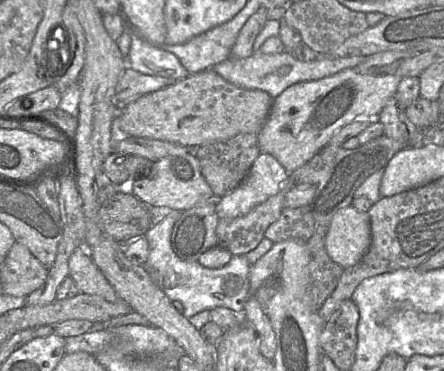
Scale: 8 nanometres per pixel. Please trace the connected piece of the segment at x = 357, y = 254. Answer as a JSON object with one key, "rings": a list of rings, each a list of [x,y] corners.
{"rings":[[[347,206],[339,209],[333,216],[325,236],[325,248],[330,258],[341,267],[354,266],[367,253],[372,241],[370,217],[367,212]]]}

